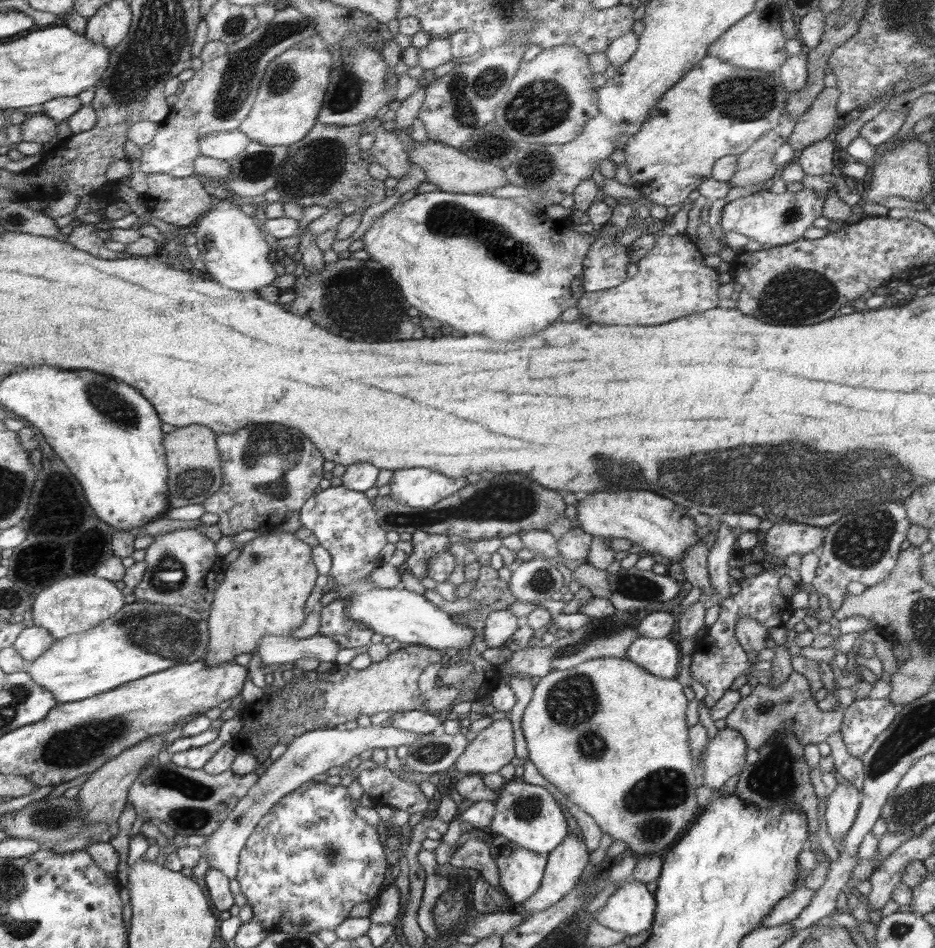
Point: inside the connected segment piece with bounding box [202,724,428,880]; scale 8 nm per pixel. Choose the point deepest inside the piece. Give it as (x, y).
(316, 751)

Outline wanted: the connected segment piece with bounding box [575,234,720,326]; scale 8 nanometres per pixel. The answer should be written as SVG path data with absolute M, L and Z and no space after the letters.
M658 235L654 247L640 259L638 273L625 281L623 285L616 286L614 289L585 292L582 298L576 303L576 308L589 321L600 324L642 324L642 326L656 326L664 324L670 320L676 320L692 313L704 312L718 307L718 296L716 290L720 286L718 274L713 268L704 266L704 256L702 252L686 240L686 235Z

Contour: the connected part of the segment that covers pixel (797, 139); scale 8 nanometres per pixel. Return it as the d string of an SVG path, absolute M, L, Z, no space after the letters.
M824 87L816 96L809 109L800 114L788 144L797 152L824 140L834 131L839 112L836 108L840 89Z

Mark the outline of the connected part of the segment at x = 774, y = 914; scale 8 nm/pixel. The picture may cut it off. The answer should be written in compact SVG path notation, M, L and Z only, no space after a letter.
M799 887L793 890L793 893L788 895L782 901L775 905L775 909L764 917L764 921L760 923L760 928L766 926L782 926L786 922L796 919L799 914L806 909L815 897L816 890L808 887Z

